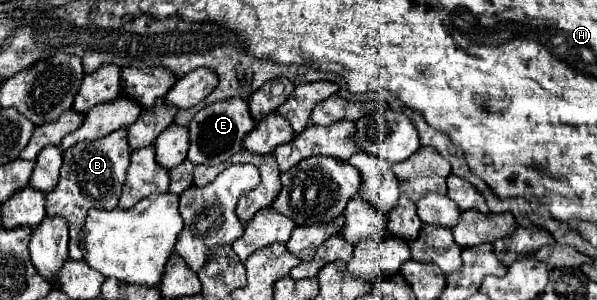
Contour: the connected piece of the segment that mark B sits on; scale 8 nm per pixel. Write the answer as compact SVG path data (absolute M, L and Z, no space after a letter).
M118 128L116 132L92 140L92 142L80 142L68 152L64 152L64 164L60 170L60 180L52 192L46 194L46 214L48 216L64 216L68 220L70 228L70 244L68 244L68 254L70 260L82 260L78 236L80 228L84 224L84 216L90 208L100 208L100 210L112 210L118 206L122 184L124 184L124 174L130 164L130 144L128 144L128 130Z

